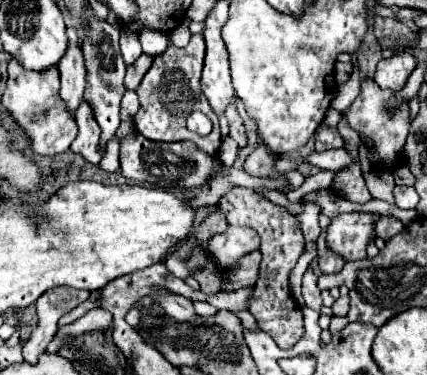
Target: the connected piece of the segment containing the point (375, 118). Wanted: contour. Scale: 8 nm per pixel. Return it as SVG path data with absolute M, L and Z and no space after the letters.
M364 81L360 95L356 97L350 111L346 113L346 119L348 119L348 123L354 131L364 133L374 141L376 153L382 159L396 159L404 153L404 143L406 143L408 127L410 127L410 121L408 121L410 111L408 111L408 105L402 105L400 113L384 113L384 105L386 105L388 97L394 97L394 93L386 91L386 89L380 89L374 81Z

